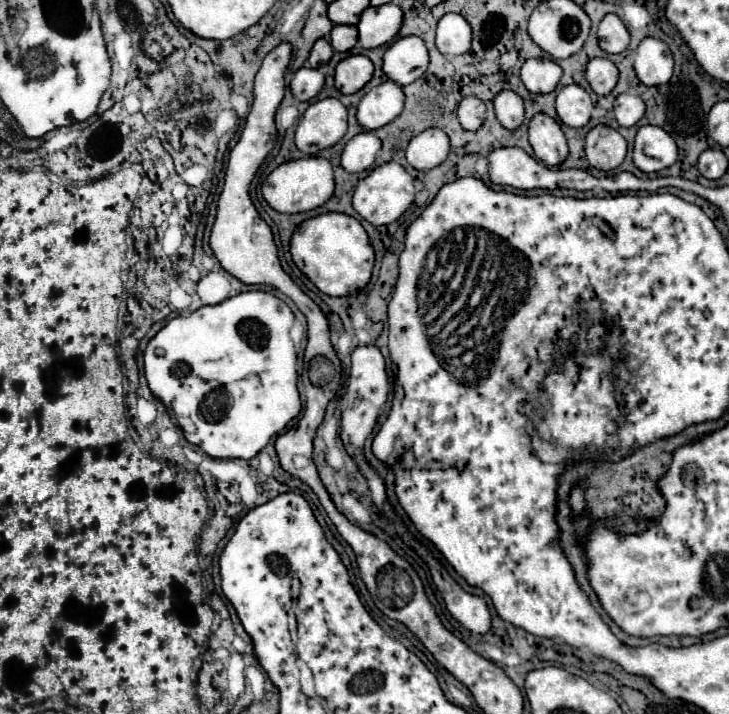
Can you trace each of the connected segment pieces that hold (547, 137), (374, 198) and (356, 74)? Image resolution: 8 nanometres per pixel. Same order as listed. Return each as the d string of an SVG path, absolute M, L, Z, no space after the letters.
M537 113L529 121L529 143L535 151L535 157L541 159L545 165L559 165L567 153L567 139L559 127L559 123L545 115Z
M395 161L383 163L379 167L375 167L365 179L361 179L355 187L353 193L353 209L371 225L379 227L379 225L387 225L395 219L399 219L409 205L413 203L415 197L415 189L413 189L413 179L411 175Z
M351 55L335 67L335 87L341 93L357 93L373 77L373 63L365 55Z

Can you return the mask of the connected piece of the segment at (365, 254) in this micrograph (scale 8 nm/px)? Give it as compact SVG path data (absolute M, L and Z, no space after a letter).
M321 213L303 221L291 235L289 253L299 271L323 293L333 297L355 295L361 291L373 271L375 253L369 245L363 225L345 213Z

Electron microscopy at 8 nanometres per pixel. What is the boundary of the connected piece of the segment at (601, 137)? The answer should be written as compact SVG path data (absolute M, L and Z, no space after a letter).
M597 125L585 137L585 155L589 165L593 165L595 169L609 171L619 167L625 159L625 153L627 143L615 129Z

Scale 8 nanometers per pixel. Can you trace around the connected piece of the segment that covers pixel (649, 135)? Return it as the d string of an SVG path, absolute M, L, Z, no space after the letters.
M643 125L635 135L633 163L643 173L661 171L677 161L677 145L673 137L657 125Z

